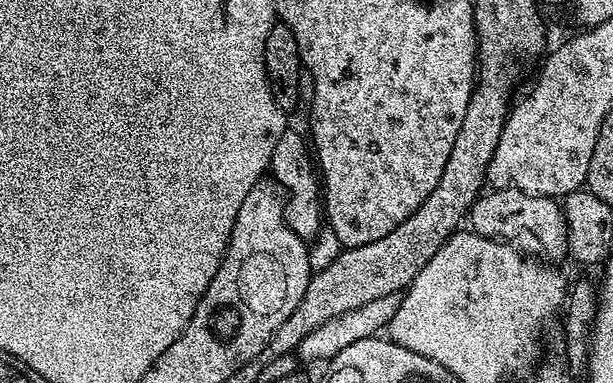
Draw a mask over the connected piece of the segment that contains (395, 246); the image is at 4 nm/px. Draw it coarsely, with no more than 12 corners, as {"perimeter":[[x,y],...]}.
{"perimeter":[[460,126],[403,224],[311,275],[266,345],[291,355],[329,319],[409,288],[483,191]]}

